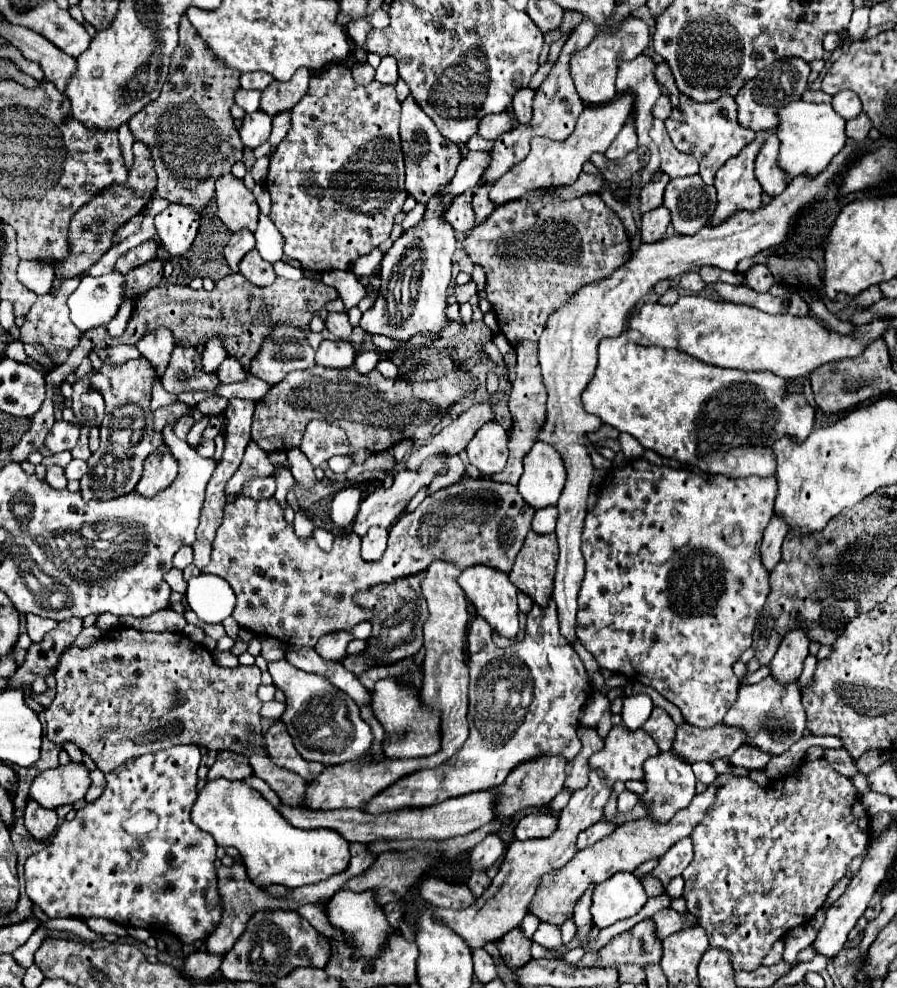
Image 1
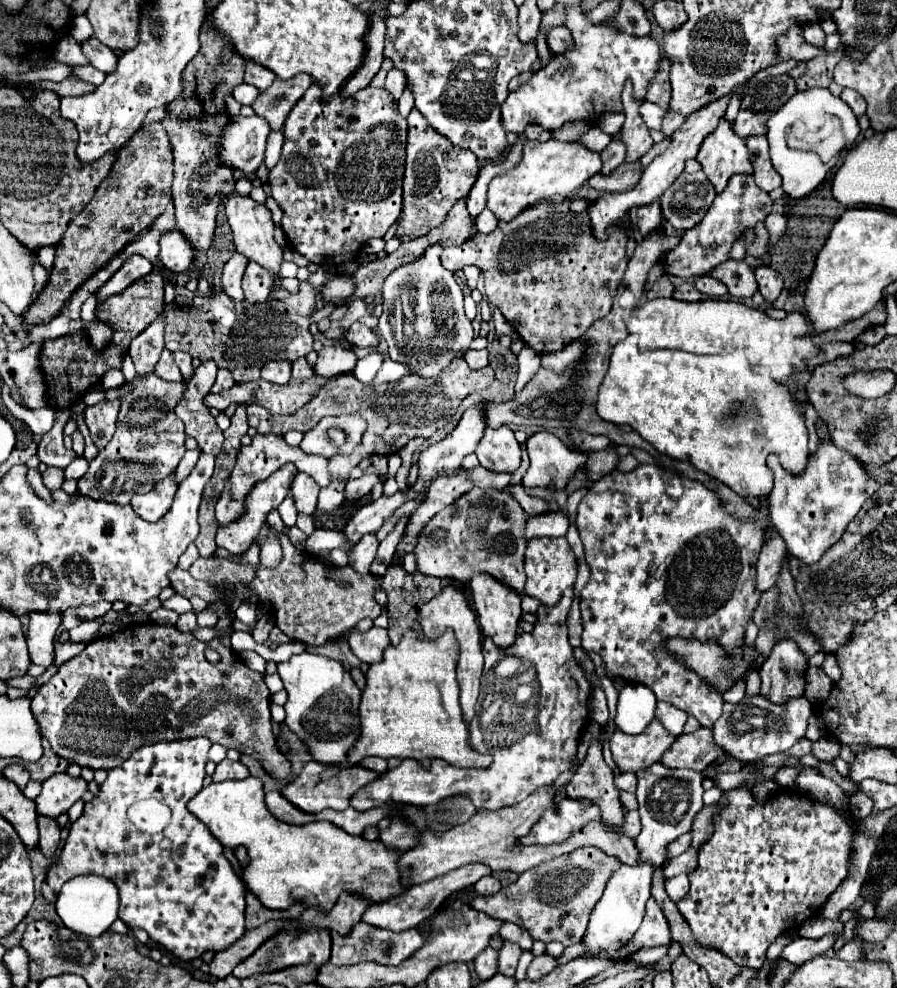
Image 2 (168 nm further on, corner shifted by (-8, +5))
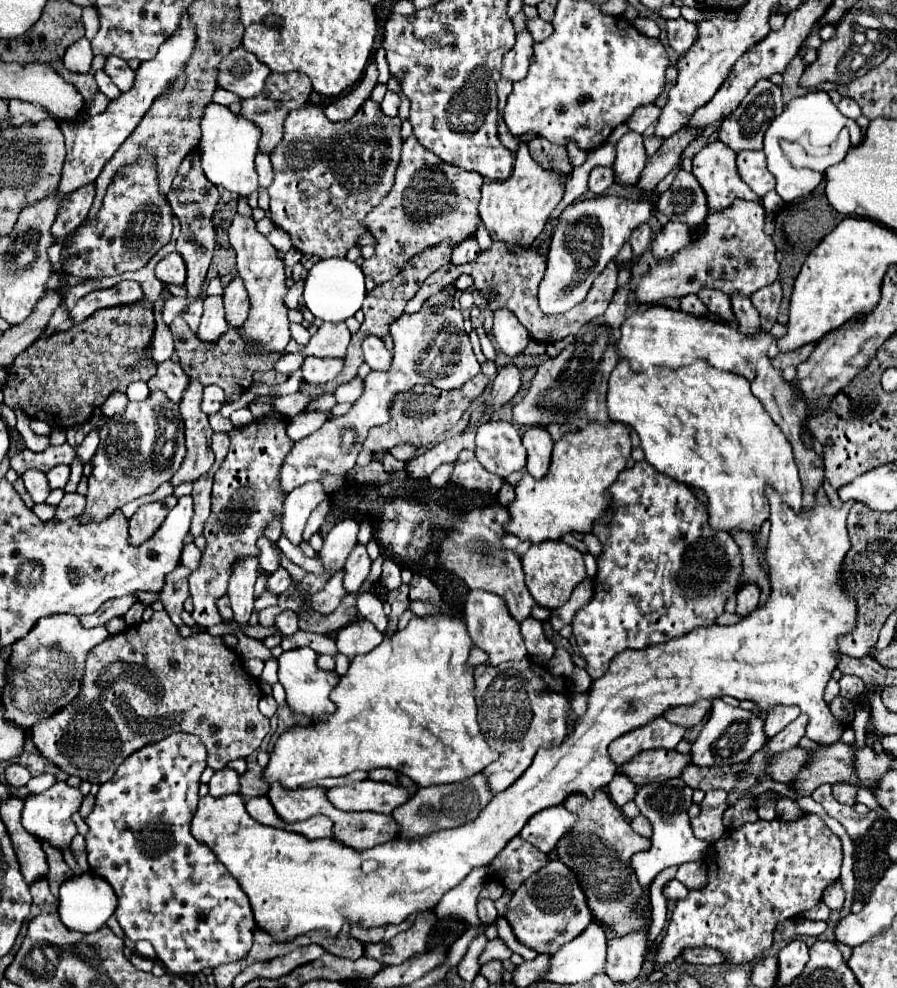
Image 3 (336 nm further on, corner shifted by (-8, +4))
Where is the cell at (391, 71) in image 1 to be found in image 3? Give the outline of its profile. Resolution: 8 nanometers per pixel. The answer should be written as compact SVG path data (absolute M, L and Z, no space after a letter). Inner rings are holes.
M387 90L385 98L383 98L383 102L381 102L381 110L383 110L383 112L385 112L387 116L397 116L397 110L399 110L399 104L401 104L399 96L397 96L395 92Z

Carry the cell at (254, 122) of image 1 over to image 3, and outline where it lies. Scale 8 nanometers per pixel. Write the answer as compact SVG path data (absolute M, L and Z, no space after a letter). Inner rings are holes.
M209 102L203 110L201 118L201 166L213 184L219 184L227 188L229 192L237 196L249 196L259 188L257 184L257 170L255 170L255 156L259 152L259 138L261 130L255 122L233 114L227 106L219 106L215 102Z

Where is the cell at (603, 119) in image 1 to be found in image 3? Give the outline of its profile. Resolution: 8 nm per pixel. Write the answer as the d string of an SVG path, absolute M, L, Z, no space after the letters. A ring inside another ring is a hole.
M521 142L519 150L515 152L513 172L503 182L483 182L481 188L481 202L479 202L479 216L489 230L493 240L503 240L509 246L531 246L537 236L541 234L551 210L563 200L567 178L553 168L539 166L527 148L527 142Z

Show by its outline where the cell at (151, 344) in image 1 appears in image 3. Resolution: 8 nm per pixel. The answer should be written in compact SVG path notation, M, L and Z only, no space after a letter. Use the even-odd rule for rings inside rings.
M167 360L167 362L157 364L157 372L147 382L147 386L149 386L149 390L163 390L173 402L181 402L181 396L183 396L187 382L189 382L189 378L181 370L181 366Z

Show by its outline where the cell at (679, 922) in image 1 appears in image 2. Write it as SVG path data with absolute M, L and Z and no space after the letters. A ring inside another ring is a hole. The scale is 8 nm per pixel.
M651 897L647 901L647 913L645 919L639 927L639 931L633 935L633 939L629 941L627 955L623 955L623 961L629 961L633 953L637 953L639 949L647 949L647 947L659 947L659 945L669 945L669 923L663 915L663 911L659 909L657 901Z

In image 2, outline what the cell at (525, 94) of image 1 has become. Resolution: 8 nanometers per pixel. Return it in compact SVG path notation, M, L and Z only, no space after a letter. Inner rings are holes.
M529 125L529 127L525 129L523 137L527 137L527 139L537 139L537 141L547 141L547 139L551 137L551 133L549 133L547 129L543 131L543 127L539 127L539 125Z

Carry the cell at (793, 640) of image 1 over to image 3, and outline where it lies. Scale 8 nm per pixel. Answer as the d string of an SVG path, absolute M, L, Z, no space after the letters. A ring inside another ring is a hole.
M779 704L775 708L769 708L765 714L767 714L765 730L767 730L767 736L771 738L777 732L781 732L789 722L793 722L801 714L801 710L797 706L781 706Z

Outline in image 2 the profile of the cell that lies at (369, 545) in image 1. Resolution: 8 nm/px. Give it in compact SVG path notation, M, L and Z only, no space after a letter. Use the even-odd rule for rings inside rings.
M373 533L361 537L361 541L353 547L353 551L349 553L349 565L363 577L363 575L369 575L369 567L375 559L375 553L377 553L377 537Z

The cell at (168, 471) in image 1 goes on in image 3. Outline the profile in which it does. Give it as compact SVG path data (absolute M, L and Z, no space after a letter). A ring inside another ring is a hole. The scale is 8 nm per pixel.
M163 498L163 500L141 506L129 520L131 544L139 544L139 542L145 542L147 538L151 538L149 534L151 532L155 534L155 530L163 524L165 516L175 506L175 502L177 502L175 498Z

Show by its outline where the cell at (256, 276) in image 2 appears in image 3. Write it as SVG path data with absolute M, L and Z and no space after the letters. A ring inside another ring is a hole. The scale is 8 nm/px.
M235 278L225 290L225 310L227 310L227 324L241 326L249 314L249 298L241 278Z

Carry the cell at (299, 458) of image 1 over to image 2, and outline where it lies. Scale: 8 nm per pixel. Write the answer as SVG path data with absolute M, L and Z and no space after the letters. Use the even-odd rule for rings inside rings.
M299 473L291 485L291 497L295 501L297 513L313 515L317 507L317 495L319 495L319 485L305 473Z

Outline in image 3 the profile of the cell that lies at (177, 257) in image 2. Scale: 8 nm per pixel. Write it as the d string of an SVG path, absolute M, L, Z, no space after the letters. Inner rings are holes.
M173 252L173 254L167 254L163 260L157 262L155 266L155 276L163 282L163 284L185 284L185 262L183 258Z

